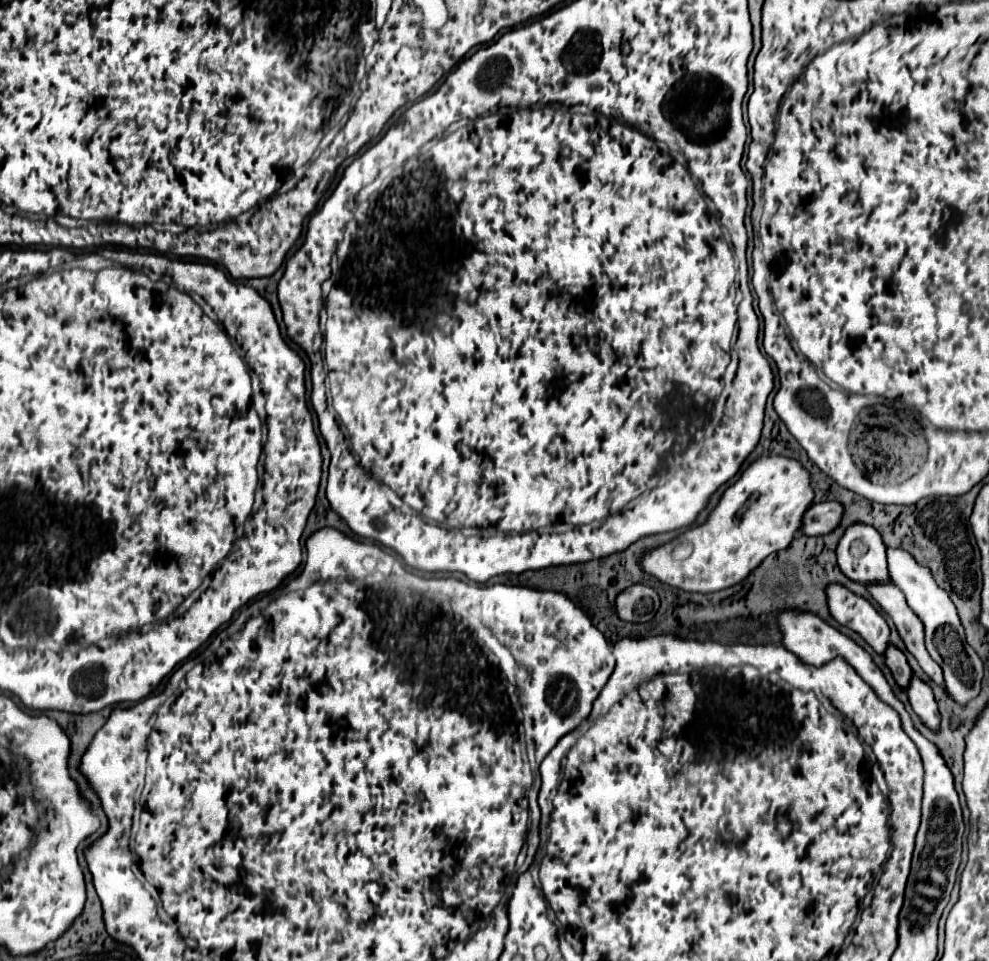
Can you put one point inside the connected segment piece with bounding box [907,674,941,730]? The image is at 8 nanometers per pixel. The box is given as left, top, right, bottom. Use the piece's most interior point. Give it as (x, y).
(920, 695)

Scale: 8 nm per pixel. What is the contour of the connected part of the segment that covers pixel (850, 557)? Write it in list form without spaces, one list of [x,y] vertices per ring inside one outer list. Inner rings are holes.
[[[853,522],[841,536],[837,546],[837,562],[845,576],[855,582],[885,582],[889,580],[885,544],[881,534],[861,522]]]

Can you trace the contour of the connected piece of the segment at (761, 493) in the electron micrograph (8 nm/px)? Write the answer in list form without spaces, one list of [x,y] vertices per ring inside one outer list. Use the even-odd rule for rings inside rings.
[[[783,456],[757,458],[741,478],[725,490],[717,510],[711,512],[705,524],[683,532],[663,546],[647,550],[639,556],[639,566],[663,584],[685,592],[717,592],[729,588],[739,584],[769,554],[789,546],[811,500],[813,490],[809,488],[809,472],[797,460]],[[681,540],[689,540],[693,552],[687,560],[675,562],[671,560],[671,550]]]

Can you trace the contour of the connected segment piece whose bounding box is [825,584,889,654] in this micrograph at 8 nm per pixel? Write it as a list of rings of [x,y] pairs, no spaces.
[[[829,584],[825,588],[831,616],[851,630],[855,630],[875,652],[883,654],[889,644],[889,626],[885,618],[871,606],[869,600],[853,594],[843,584]]]

